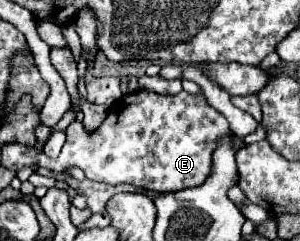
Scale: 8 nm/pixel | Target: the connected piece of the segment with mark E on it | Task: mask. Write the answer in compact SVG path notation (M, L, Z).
M135 91L111 107L107 119L93 135L85 133L81 119L73 121L67 129L61 155L57 159L45 157L43 167L61 173L67 165L75 165L93 181L131 183L163 193L181 191L206 180L211 172L213 151L227 133L231 133L227 119L215 111L203 95L187 95L181 91L169 97Z

